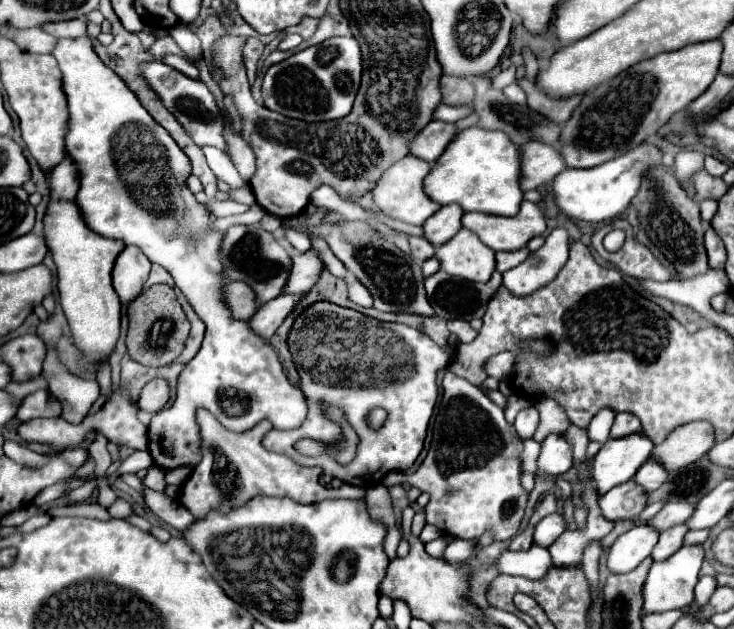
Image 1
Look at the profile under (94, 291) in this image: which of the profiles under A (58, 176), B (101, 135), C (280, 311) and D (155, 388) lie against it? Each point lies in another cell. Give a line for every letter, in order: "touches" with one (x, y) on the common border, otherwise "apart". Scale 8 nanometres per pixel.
A: touches (62, 201)
B: touches (93, 230)
C: apart
D: apart

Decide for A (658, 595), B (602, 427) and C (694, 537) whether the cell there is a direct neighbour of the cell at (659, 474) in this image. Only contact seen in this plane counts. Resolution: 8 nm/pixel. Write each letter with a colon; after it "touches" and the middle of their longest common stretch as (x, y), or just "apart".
A: apart
B: apart
C: apart

